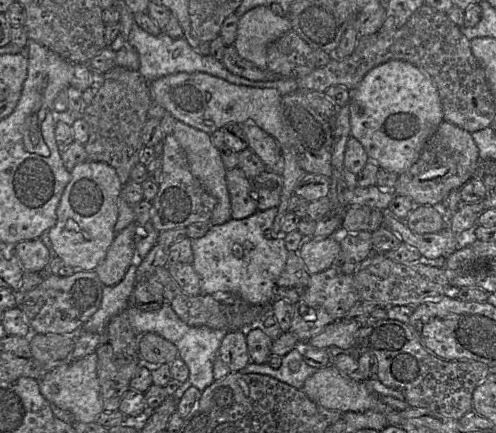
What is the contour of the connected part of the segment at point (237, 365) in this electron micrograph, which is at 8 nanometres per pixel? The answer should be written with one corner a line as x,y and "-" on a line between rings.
227,331
221,341
217,356
228,366
230,373
238,372
250,363
245,331

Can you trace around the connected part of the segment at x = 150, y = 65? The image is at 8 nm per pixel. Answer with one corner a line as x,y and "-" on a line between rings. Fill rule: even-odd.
135,22
133,23
128,36
128,44
136,49
140,60
138,72
146,79
148,83
170,74
176,74
180,72
203,72
224,79
227,82
235,85
245,85
254,88
276,89
282,94
282,96
299,91
299,87
295,79
277,78
270,81
253,81
232,74
224,67
221,61
216,60
210,55
203,56
196,53
184,37
173,39
164,32
154,36
141,29

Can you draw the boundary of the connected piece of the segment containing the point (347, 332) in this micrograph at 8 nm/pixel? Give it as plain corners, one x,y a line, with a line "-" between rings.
342,319
328,325
319,334
303,344
320,349
336,346
345,352
349,352
361,328
362,326
355,321

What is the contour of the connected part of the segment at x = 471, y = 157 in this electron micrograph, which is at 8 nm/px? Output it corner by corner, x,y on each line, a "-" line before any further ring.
444,120
426,142
418,160
399,175
393,191
395,195
411,198
415,206
439,206
452,191
474,177
479,161
472,134

